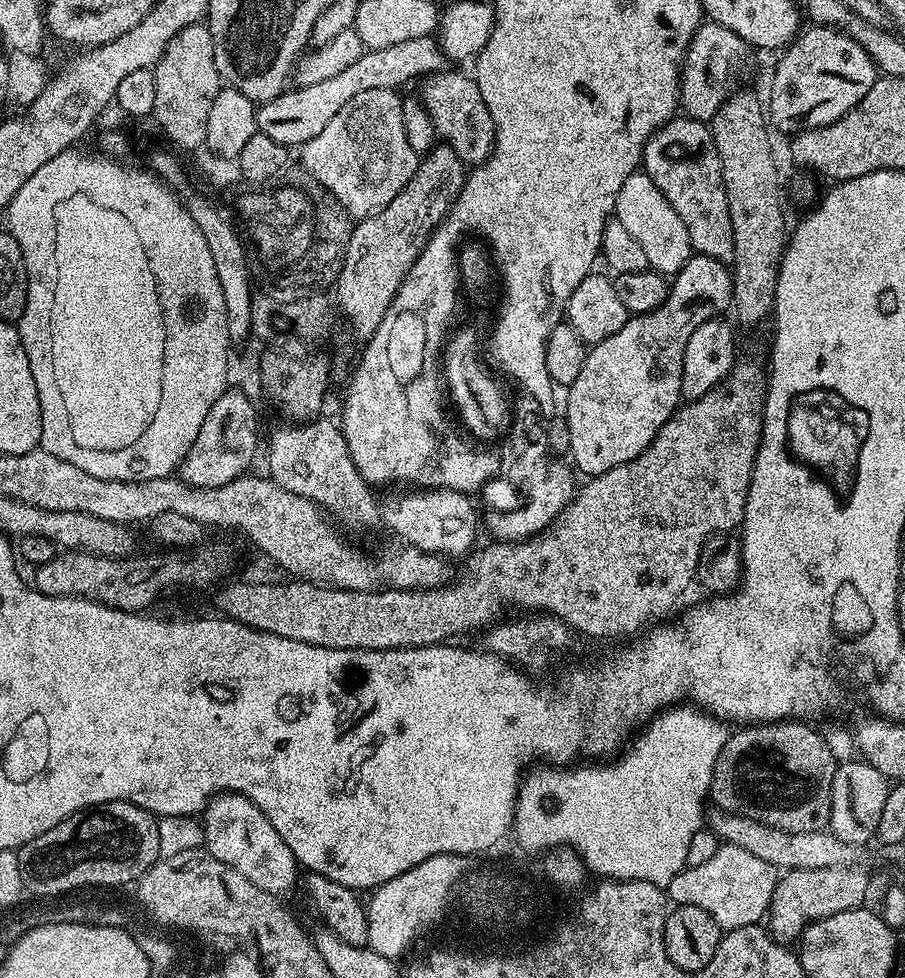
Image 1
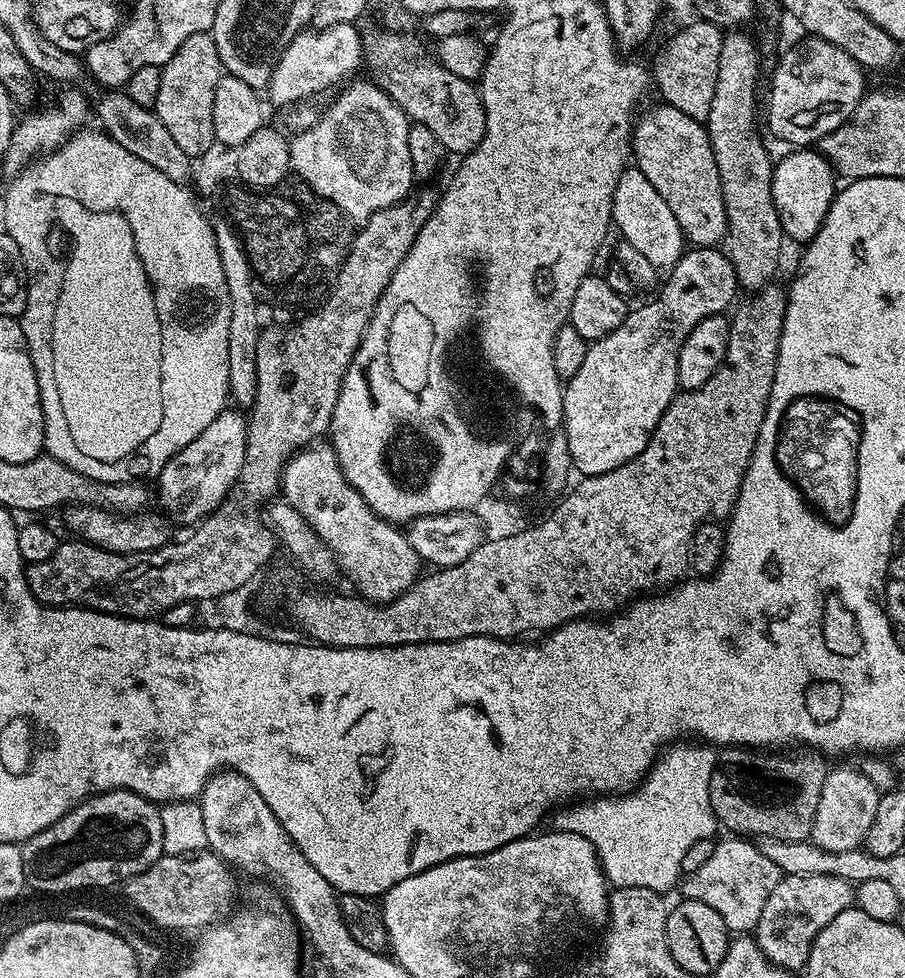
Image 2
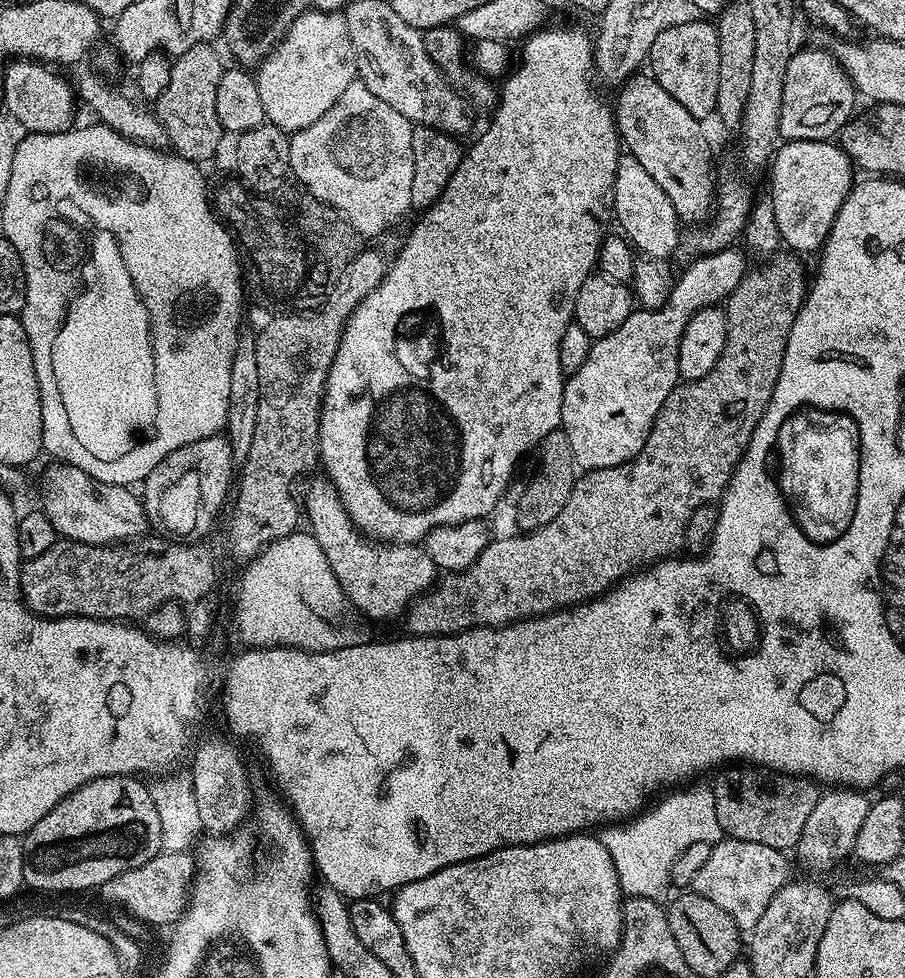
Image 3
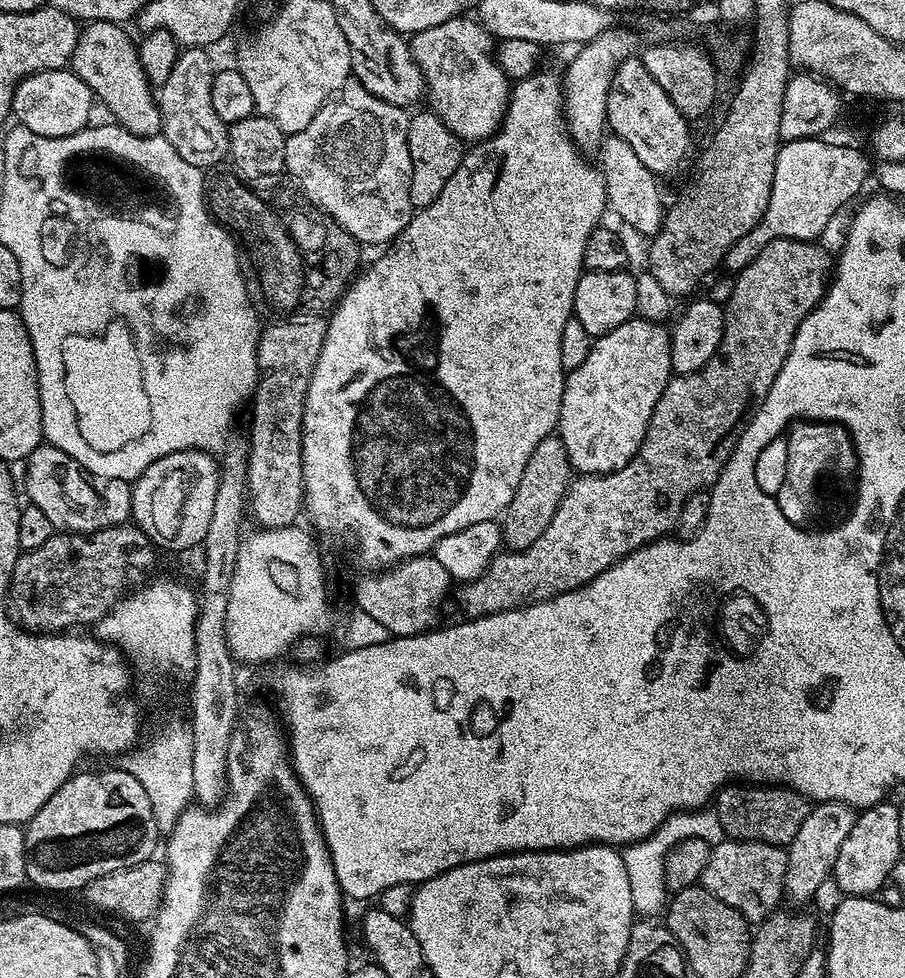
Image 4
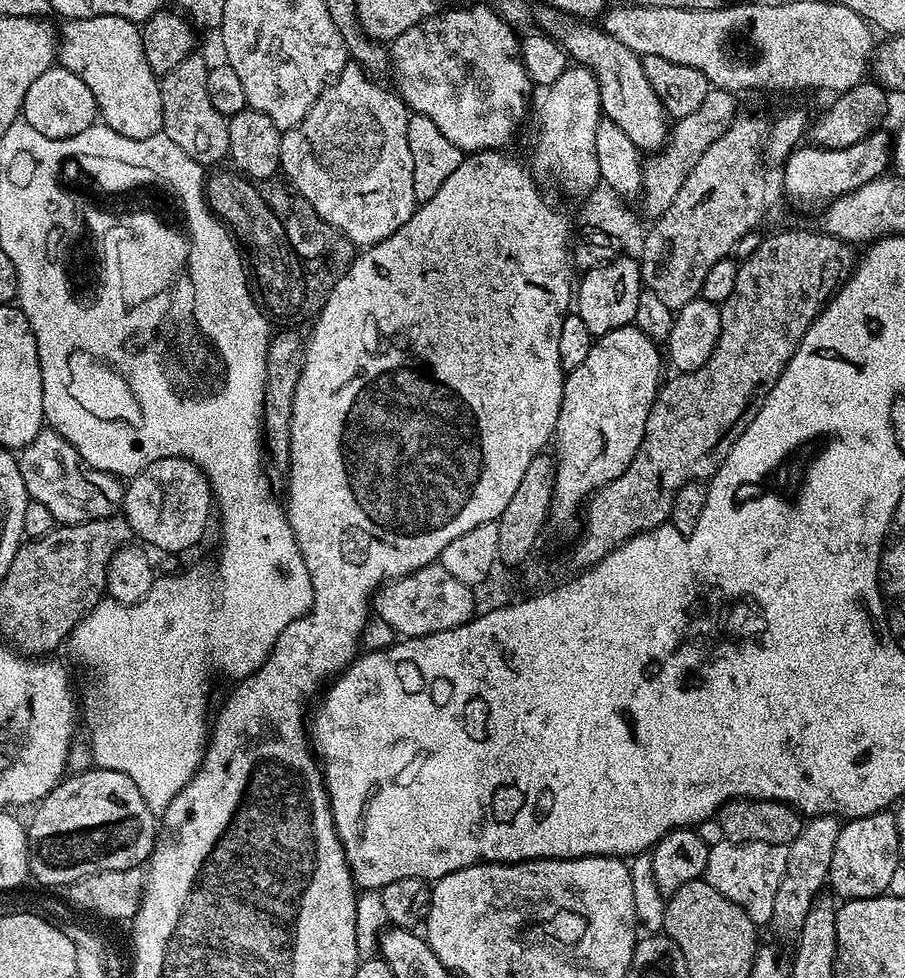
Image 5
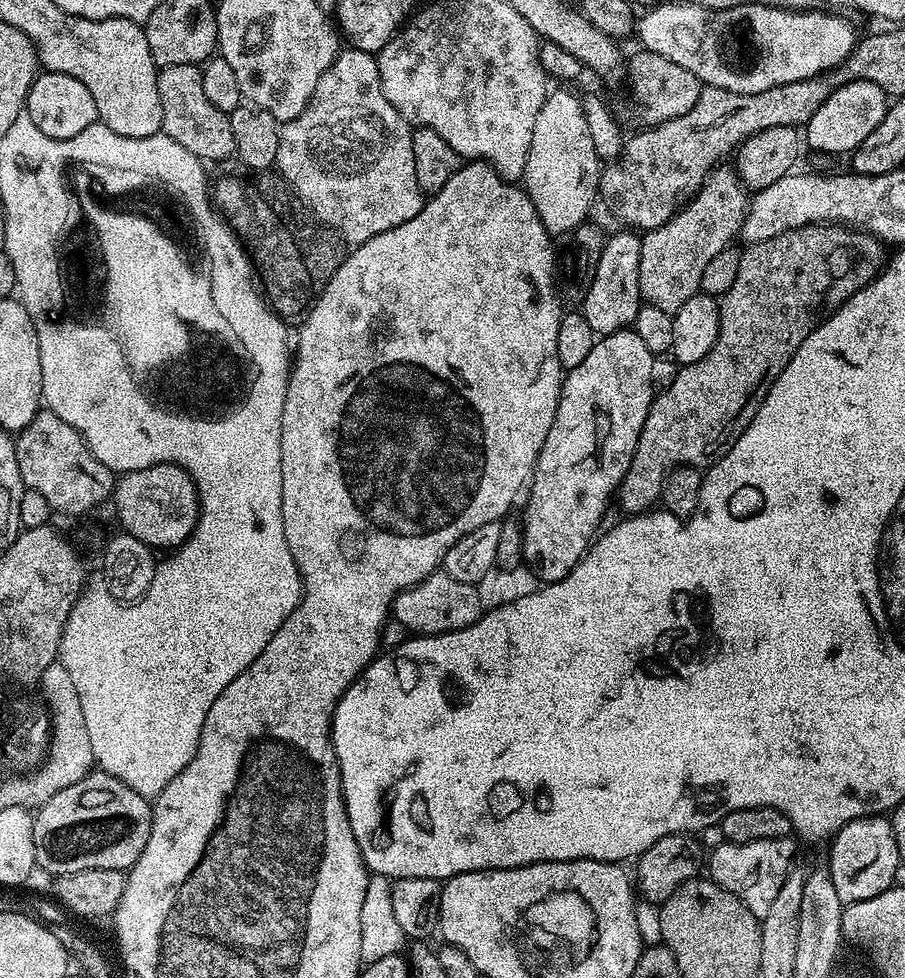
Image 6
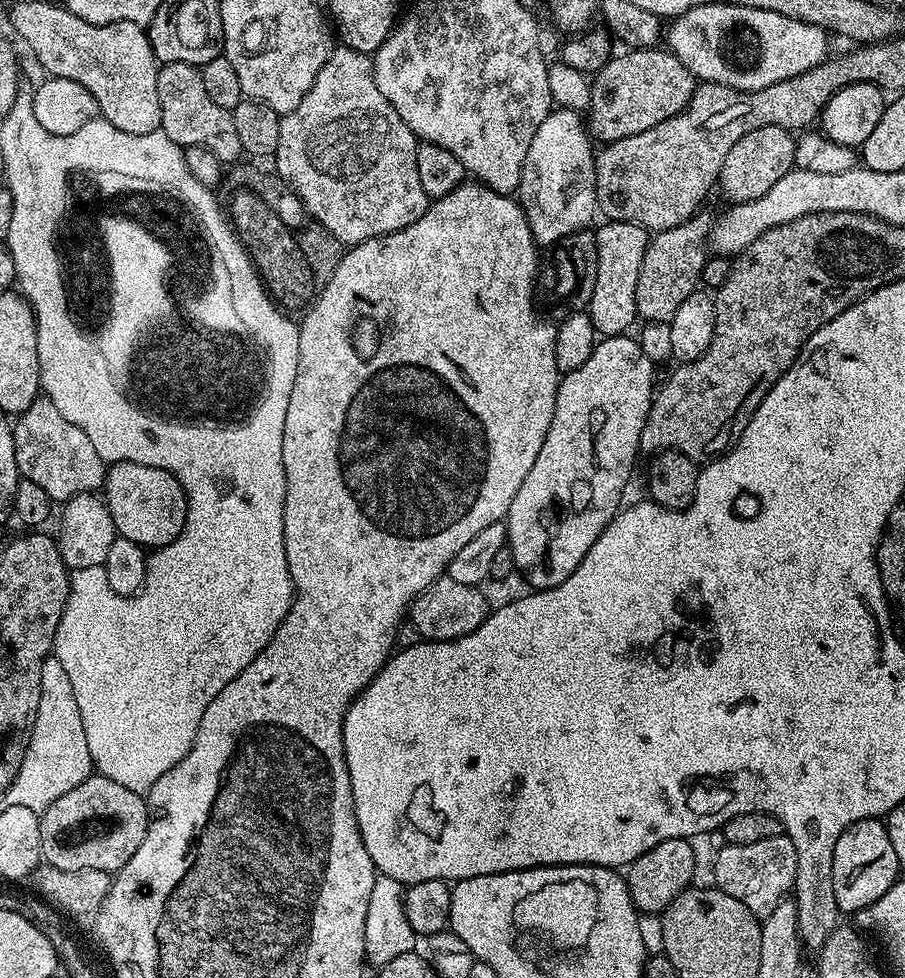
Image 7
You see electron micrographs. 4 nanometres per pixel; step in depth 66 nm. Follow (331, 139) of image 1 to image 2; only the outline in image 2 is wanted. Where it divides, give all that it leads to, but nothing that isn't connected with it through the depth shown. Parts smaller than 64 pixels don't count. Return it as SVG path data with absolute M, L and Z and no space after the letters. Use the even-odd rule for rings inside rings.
M371 79L356 80L328 109L319 113L317 122L314 126L310 126L305 132L297 132L290 140L290 162L292 163L292 171L297 172L300 177L308 183L309 186L316 191L319 196L326 198L334 206L341 208L345 216L353 222L363 222L371 218L374 214L378 214L378 210L386 210L390 206L397 204L399 200L409 195L414 188L414 177L412 174L412 163L410 162L410 142L408 141L408 125L410 121L394 101L388 97L378 85L372 83Z

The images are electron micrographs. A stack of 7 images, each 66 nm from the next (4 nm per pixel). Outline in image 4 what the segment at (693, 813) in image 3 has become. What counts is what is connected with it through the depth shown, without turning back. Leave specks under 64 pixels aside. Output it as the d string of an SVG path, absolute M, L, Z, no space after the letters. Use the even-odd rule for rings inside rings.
M681 810L667 816L645 840L635 840L623 849L622 855L626 862L626 878L630 878L630 898L632 907L641 917L656 918L667 909L670 893L664 877L666 854L678 842L686 838L702 838L707 844L720 844L726 839L722 830L722 822L718 822L712 810Z

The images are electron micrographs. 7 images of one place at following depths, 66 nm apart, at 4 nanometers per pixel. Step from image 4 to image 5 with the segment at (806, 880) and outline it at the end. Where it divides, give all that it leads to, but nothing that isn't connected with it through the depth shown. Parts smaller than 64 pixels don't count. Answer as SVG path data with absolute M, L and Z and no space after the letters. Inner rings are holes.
M813 816L805 823L798 838L794 838L794 842L788 845L786 874L782 874L782 882L778 885L770 925L771 931L776 931L782 939L791 941L800 935L802 922L806 922L806 914L810 914L810 906L828 884L830 858L834 858L834 842L838 842L841 827L837 817Z

